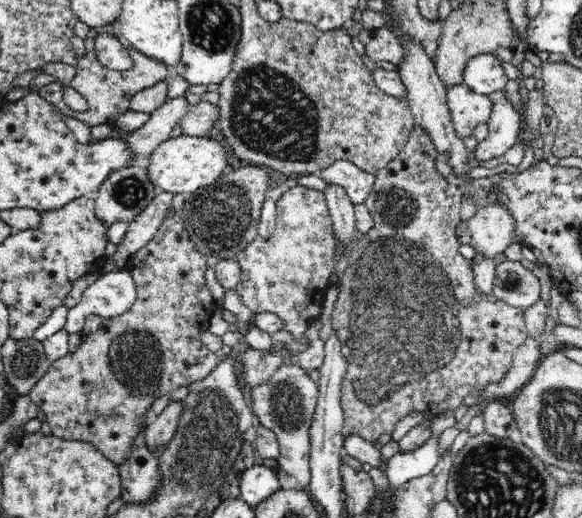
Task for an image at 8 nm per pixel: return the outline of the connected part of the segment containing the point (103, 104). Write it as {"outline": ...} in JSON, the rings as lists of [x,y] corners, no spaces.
{"outline":[[[110,25],[106,27],[94,27],[90,29],[89,36],[84,40],[86,43],[87,55],[83,58],[78,58],[78,66],[76,66],[76,75],[74,79],[67,85],[72,87],[74,91],[78,91],[88,103],[88,109],[86,111],[76,111],[71,109],[67,104],[63,103],[64,88],[62,84],[49,84],[41,86],[38,89],[38,93],[50,103],[53,103],[56,107],[60,108],[62,112],[72,117],[78,118],[90,127],[94,125],[100,125],[100,123],[107,123],[109,125],[114,124],[114,121],[118,119],[123,113],[129,110],[131,97],[138,93],[141,89],[156,85],[160,81],[166,81],[168,79],[168,65],[162,61],[157,61],[152,57],[146,57],[144,53],[134,49],[122,35],[117,34],[117,38],[126,47],[129,55],[134,61],[134,67],[128,69],[128,71],[114,71],[101,65],[101,62],[97,58],[97,52],[95,49],[96,37],[100,33],[111,33],[115,31],[115,26]]]}

